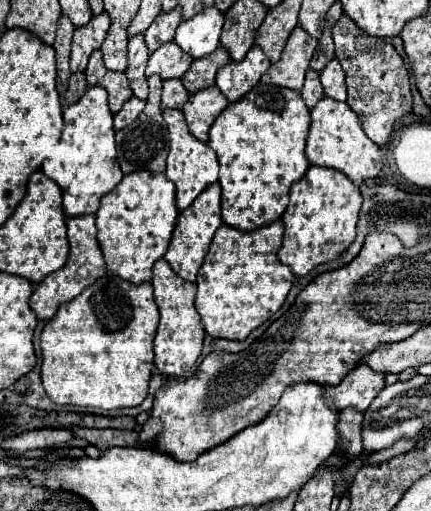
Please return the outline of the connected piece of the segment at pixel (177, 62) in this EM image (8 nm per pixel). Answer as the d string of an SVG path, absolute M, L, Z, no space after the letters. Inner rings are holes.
M167 42L163 46L159 46L151 56L149 56L149 64L145 74L159 74L163 80L169 78L181 78L189 66L191 66L193 58L189 54L185 54L175 42Z

